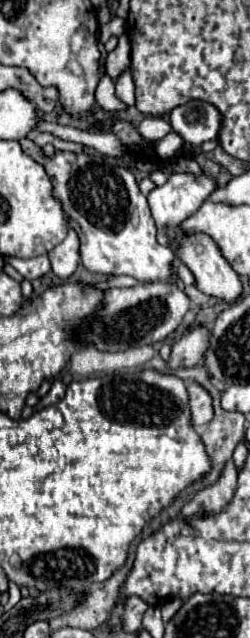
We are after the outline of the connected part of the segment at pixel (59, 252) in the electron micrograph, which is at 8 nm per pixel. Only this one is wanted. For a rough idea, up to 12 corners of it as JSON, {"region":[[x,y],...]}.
{"region":[[73,228],[47,256],[57,278],[79,266],[79,238]]}

